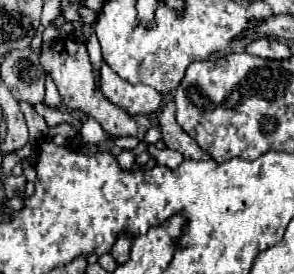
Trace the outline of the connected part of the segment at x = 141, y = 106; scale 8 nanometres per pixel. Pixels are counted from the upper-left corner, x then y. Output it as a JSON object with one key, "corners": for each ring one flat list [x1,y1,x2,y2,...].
{"corners":[[106,63,100,67,100,87,102,93,108,101,124,107,130,115,140,115,140,113,154,113,160,107,160,93,152,87,140,87,132,85,124,79,120,79]]}

